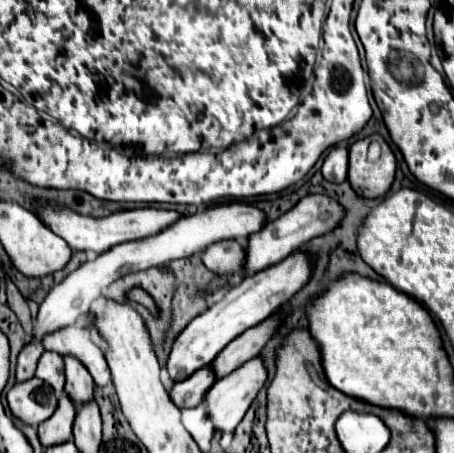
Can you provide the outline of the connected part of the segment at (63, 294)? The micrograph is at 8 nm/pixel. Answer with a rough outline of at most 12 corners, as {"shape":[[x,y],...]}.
{"shape":[[246,202],[182,217],[120,243],[50,289],[34,337],[72,325],[126,273],[216,241],[248,239],[266,213]]}

